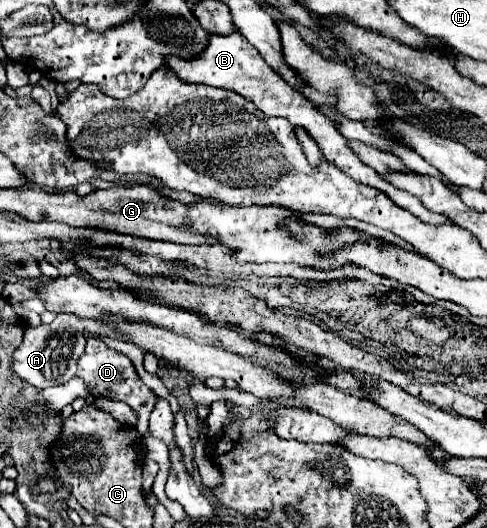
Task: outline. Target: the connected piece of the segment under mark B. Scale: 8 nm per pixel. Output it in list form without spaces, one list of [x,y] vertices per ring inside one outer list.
[[[233,32],[231,36],[209,36],[209,44],[205,46],[203,52],[199,52],[197,56],[185,60],[179,56],[165,56],[165,66],[175,72],[179,76],[179,80],[185,80],[187,84],[205,84],[205,86],[217,86],[217,88],[225,88],[225,90],[233,90],[237,94],[241,94],[243,98],[251,100],[265,116],[281,116],[285,120],[289,120],[295,126],[303,126],[309,136],[313,140],[317,140],[323,156],[337,164],[345,174],[353,176],[353,180],[361,182],[361,184],[369,184],[373,188],[379,188],[381,192],[385,192],[395,204],[399,204],[401,208],[407,208],[409,212],[413,212],[417,218],[429,222],[429,224],[441,224],[441,222],[449,222],[445,216],[437,214],[437,212],[429,212],[421,200],[417,200],[415,196],[411,196],[409,192],[403,192],[395,186],[391,186],[389,182],[385,182],[377,172],[373,172],[373,168],[365,166],[347,146],[347,140],[339,134],[339,130],[333,126],[333,122],[329,118],[325,118],[323,114],[319,114],[315,110],[315,106],[311,104],[309,98],[305,98],[299,90],[295,90],[293,86],[289,86],[279,72],[275,72],[273,68],[269,68],[269,64],[265,64],[265,60],[261,60],[261,54],[239,34]]]

